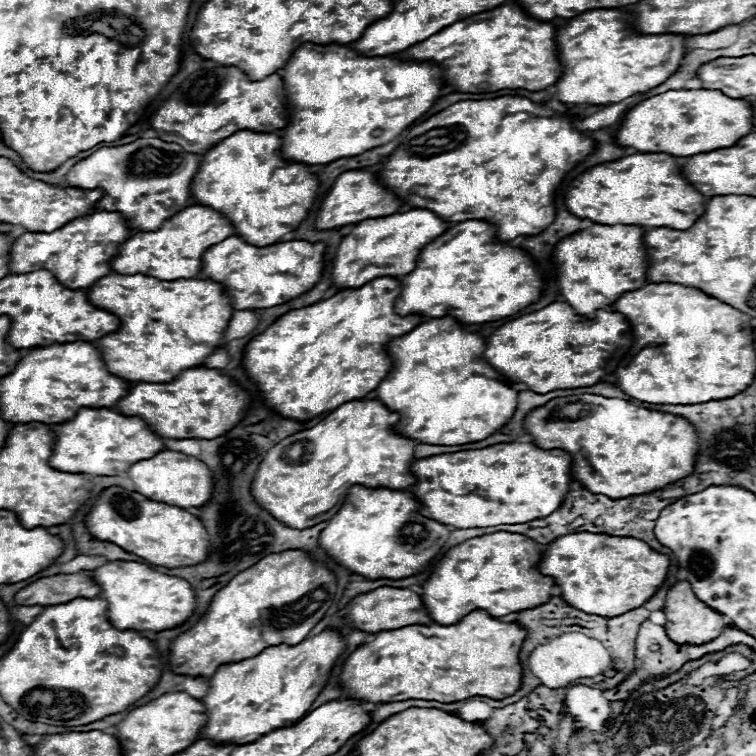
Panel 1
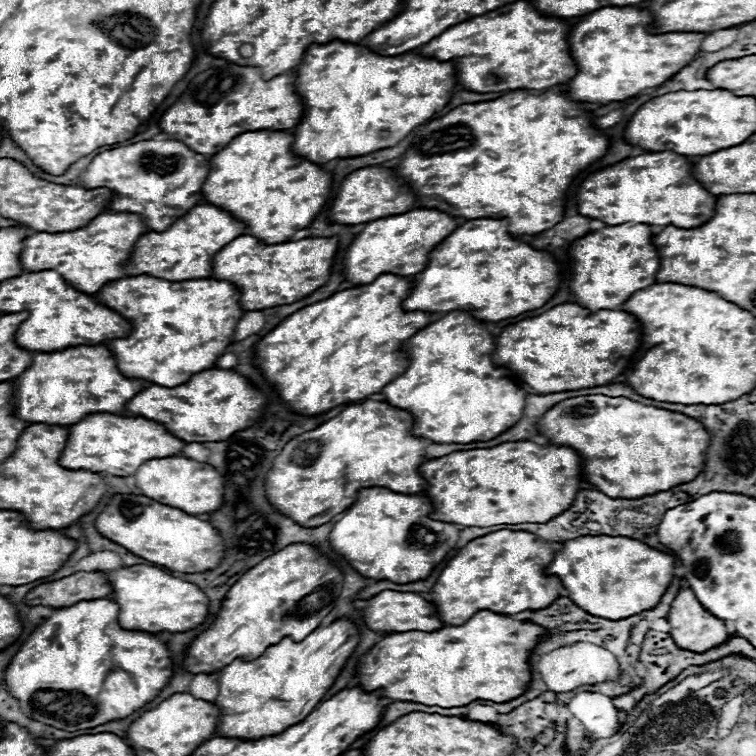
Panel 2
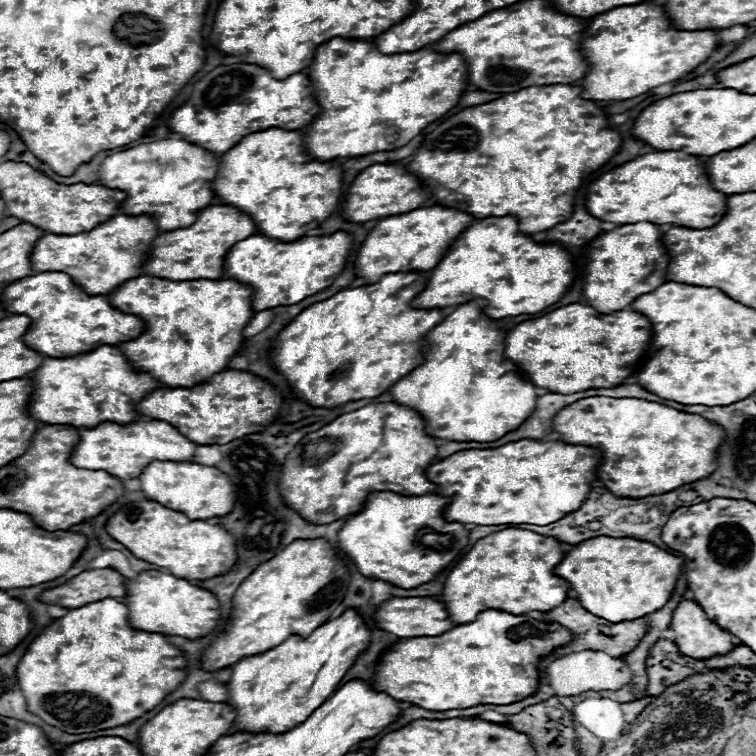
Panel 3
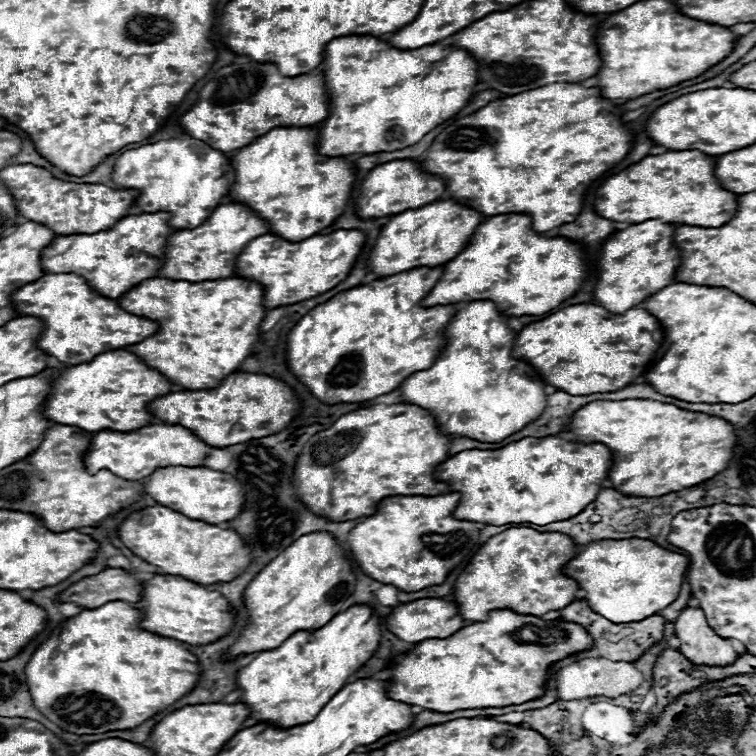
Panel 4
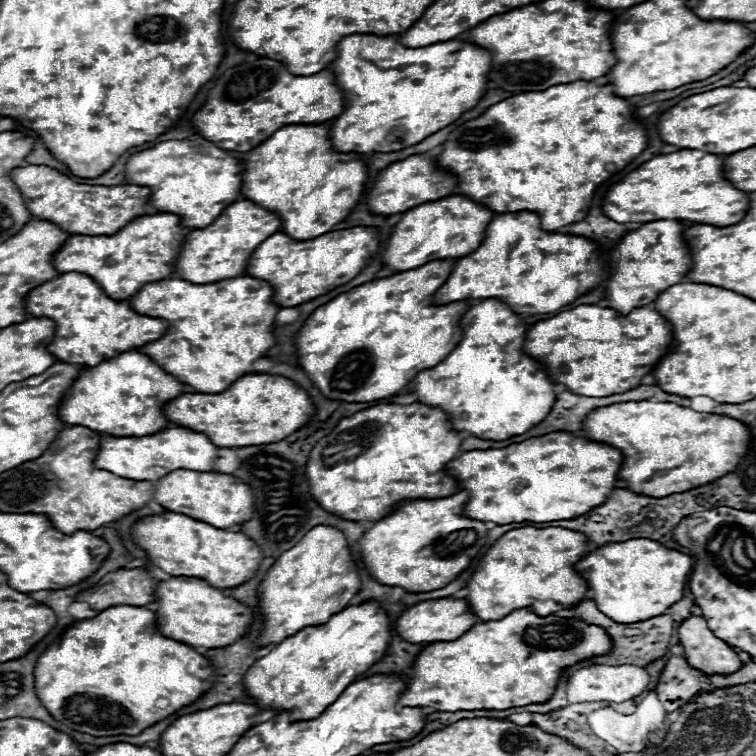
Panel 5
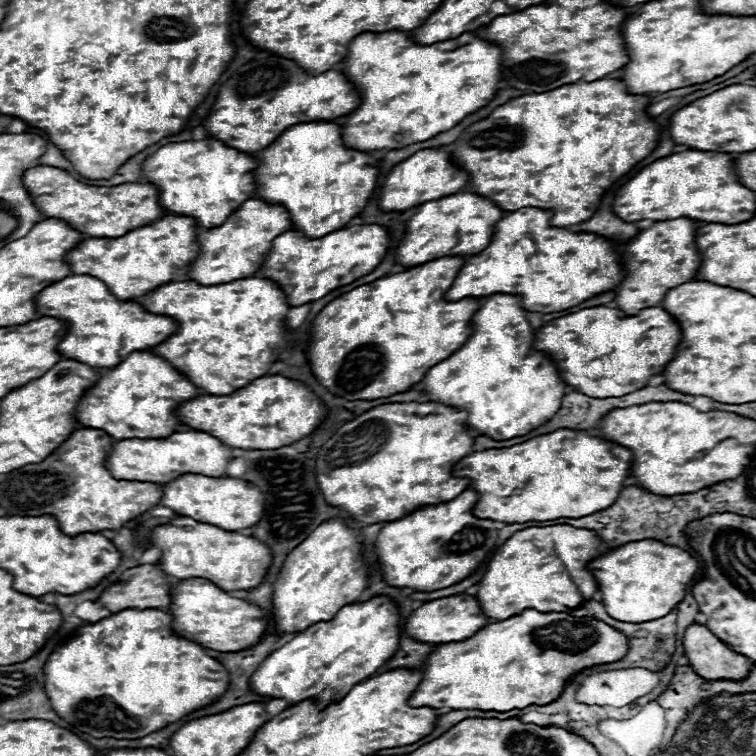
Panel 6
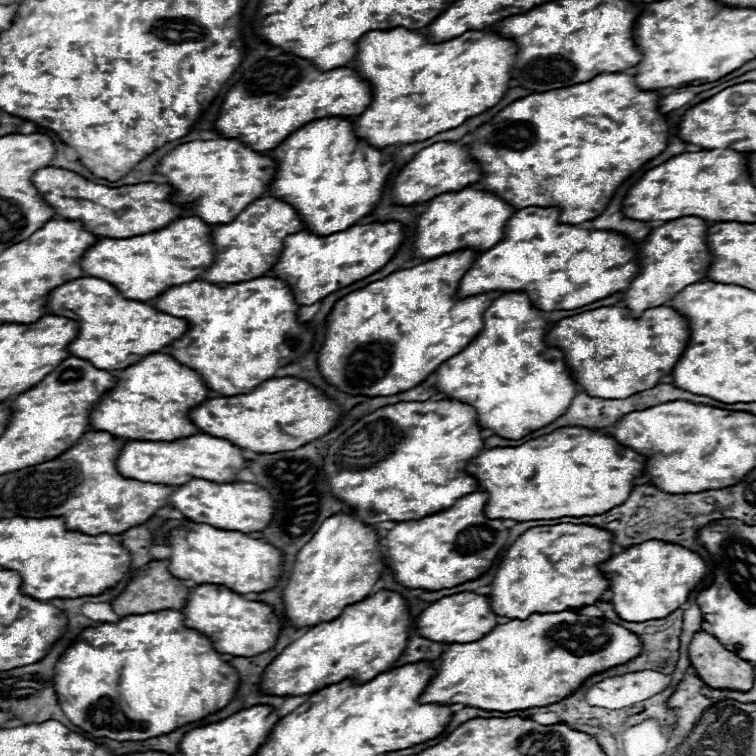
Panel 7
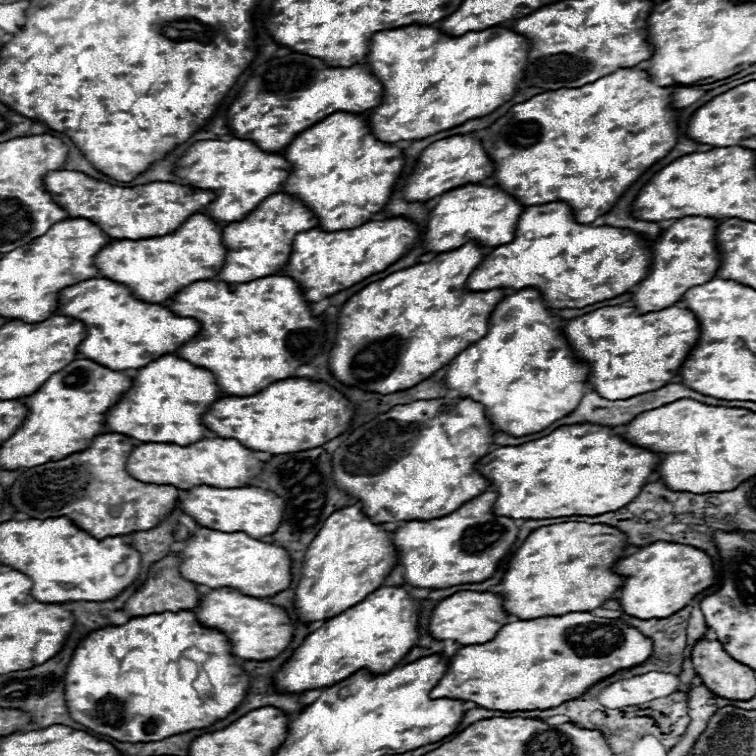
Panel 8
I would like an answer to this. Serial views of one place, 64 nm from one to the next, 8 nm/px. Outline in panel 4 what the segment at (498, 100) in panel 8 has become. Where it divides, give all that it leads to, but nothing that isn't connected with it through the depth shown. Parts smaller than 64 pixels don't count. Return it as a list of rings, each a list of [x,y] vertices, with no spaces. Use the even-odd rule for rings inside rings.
[[[342,36],[326,46],[326,58],[320,66],[326,76],[330,92],[330,116],[318,124],[320,128],[320,154],[348,156],[348,154],[374,154],[394,152],[416,144],[424,134],[456,116],[476,94],[478,60],[470,52],[456,46],[422,46],[416,50],[398,50],[390,42],[376,36]]]

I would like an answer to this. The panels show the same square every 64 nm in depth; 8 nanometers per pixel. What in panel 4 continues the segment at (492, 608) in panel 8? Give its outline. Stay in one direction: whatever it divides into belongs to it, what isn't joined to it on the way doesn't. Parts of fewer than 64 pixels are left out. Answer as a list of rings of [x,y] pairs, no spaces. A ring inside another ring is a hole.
[[[422,598],[408,604],[400,604],[394,608],[394,612],[386,618],[386,626],[392,634],[396,634],[404,642],[422,642],[426,638],[448,638],[450,634],[456,634],[462,626],[468,622],[458,614],[458,604],[442,598]]]

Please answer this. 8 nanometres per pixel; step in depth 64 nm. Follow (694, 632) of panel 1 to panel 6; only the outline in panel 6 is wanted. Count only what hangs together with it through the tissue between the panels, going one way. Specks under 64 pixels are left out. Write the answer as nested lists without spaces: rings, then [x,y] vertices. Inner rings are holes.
[[[702,624],[690,626],[682,644],[690,666],[706,680],[744,680],[754,668],[752,660],[730,650]]]

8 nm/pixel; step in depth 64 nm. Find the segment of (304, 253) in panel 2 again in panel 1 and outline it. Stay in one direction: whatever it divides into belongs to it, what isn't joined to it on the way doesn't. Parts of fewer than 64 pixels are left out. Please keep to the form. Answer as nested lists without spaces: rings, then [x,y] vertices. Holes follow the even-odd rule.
[[[226,238],[224,242],[212,246],[204,254],[202,274],[198,278],[212,278],[224,284],[226,292],[232,298],[232,306],[236,310],[256,310],[256,308],[272,308],[284,302],[298,298],[314,288],[324,274],[324,242],[278,242],[272,246],[250,246],[242,242],[242,238]]]

